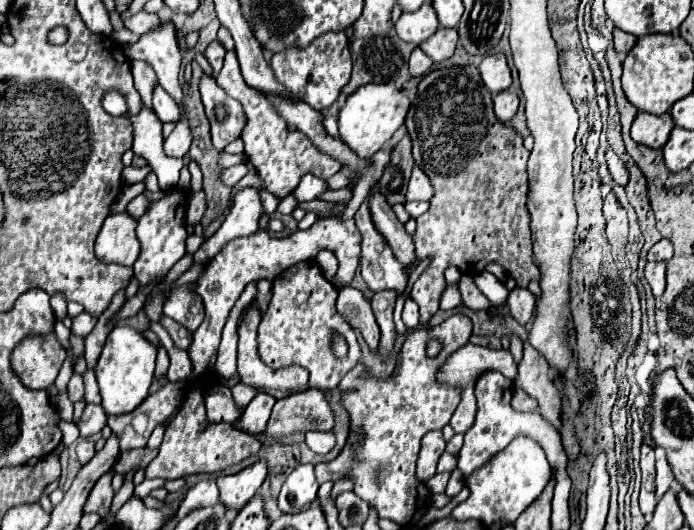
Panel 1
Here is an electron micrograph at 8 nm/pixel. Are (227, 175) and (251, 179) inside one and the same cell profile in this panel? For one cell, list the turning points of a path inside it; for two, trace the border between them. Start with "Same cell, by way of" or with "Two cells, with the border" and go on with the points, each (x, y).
Two cells, with the border (232, 189), (236, 184), (238, 184), (238, 182), (240, 182), (240, 180), (242, 180), (242, 178), (244, 178), (244, 176), (246, 176), (249, 169)

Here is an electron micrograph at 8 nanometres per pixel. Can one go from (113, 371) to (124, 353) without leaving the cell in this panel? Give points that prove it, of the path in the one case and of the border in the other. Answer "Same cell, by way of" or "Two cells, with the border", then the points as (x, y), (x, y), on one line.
Same cell, by way of (123, 365)

